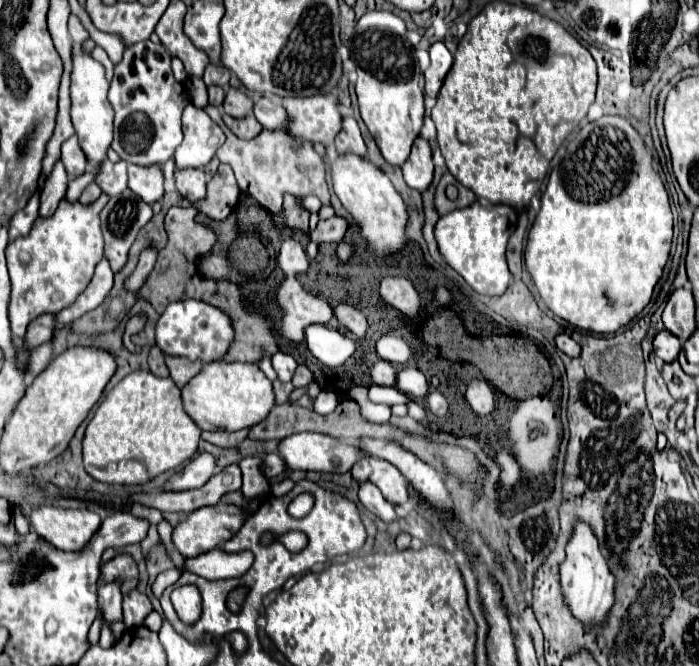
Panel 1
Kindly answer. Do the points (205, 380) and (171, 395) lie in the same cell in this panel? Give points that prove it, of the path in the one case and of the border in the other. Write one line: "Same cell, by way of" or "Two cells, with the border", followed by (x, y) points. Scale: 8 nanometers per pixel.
Two cells, with the border (180, 387), (183, 408), (202, 431)

